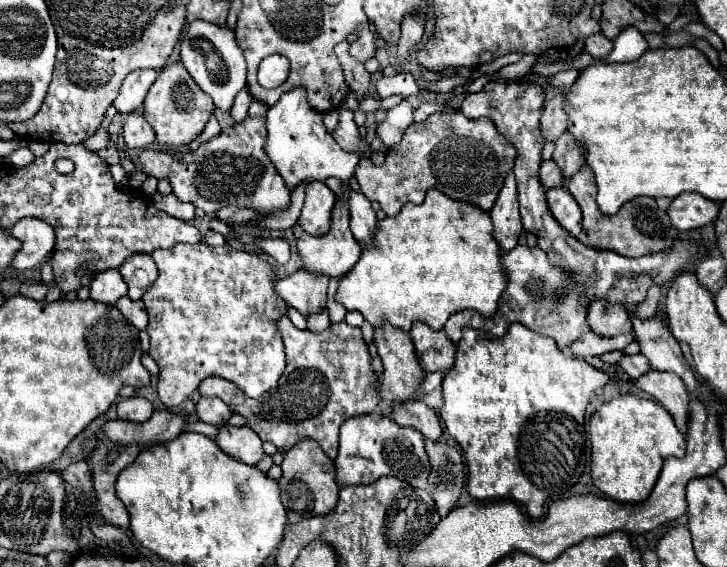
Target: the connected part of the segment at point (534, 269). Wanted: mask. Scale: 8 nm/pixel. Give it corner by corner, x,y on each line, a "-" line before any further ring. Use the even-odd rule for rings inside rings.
516,245
516,249
502,255
500,265
502,265
502,271
506,271
508,285
500,297
498,311
490,319
484,319
476,311
458,311
456,315
452,315
446,321
444,331
452,337
454,343
462,335
464,327
482,329
494,337
502,337
508,331
510,323
522,323
524,327
528,327
536,333
552,337
556,341
558,349
564,349
590,329
586,323
586,311
588,311
590,301
578,291
578,285
572,283
568,275
564,275
562,271
558,271
558,267
548,263
546,253
540,247
528,249
526,245
-
564,285
568,285
566,291
564,291
-
558,293
562,293
560,301
556,299

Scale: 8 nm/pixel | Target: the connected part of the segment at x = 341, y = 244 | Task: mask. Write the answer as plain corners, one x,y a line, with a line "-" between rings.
342,195
342,201
336,203
334,215
332,215
332,231
328,231
322,237
312,237
302,233
298,237
298,255
302,259
302,267
314,275
328,275
328,277
342,277
346,275
356,261
360,259
360,243
354,239
350,231
350,215
346,207
346,195

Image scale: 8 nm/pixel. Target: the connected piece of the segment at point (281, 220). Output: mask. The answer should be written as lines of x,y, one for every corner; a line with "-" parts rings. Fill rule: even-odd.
300,183
294,193
292,193
292,201
286,209
280,209
274,213
274,219
268,217
264,221
264,229
290,229
292,225
296,225
298,215
300,215
300,207
304,203
304,187
306,183

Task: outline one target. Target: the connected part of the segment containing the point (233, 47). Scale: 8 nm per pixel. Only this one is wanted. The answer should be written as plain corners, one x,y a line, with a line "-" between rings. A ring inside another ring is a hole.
194,19
182,37
180,61
190,77
198,83
198,87
214,99
214,105
220,111
230,111
234,97
246,87
246,61
234,39
234,33
228,27
218,27
208,21

